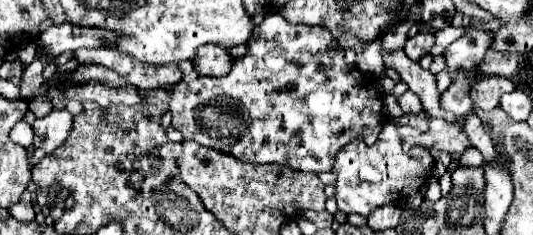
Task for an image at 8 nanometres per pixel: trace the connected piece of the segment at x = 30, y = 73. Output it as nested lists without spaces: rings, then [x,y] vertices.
[[[36,58],[30,66],[26,66],[26,70],[24,70],[24,88],[20,88],[24,98],[30,98],[30,96],[42,92],[42,86],[44,86],[42,70],[46,68],[46,64],[48,64],[46,60]]]

